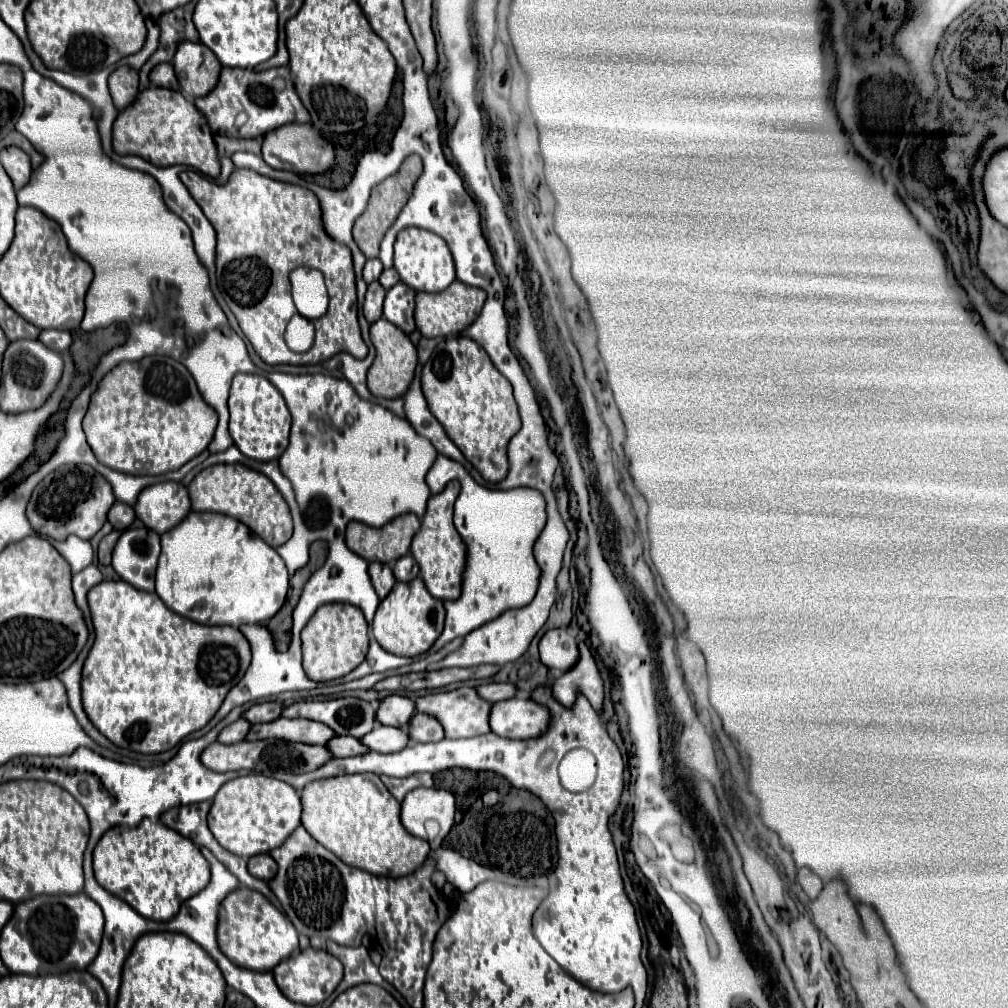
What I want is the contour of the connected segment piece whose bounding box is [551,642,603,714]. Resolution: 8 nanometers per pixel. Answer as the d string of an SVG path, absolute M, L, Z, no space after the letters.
M585 642L579 644L579 654L581 654L579 664L575 664L575 668L571 672L565 672L561 678L557 678L553 682L551 694L561 706L571 708L577 700L577 694L581 692L591 702L595 712L601 714L601 710L603 710L603 680L601 680L597 662Z

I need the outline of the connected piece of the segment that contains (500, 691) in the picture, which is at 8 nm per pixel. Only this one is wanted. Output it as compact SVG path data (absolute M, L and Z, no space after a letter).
M481 684L477 686L477 692L489 702L499 702L513 698L517 694L517 688L513 684Z

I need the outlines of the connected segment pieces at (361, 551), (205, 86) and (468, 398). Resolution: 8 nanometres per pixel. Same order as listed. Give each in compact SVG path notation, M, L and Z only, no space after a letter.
M403 514L381 528L371 528L363 522L347 524L347 546L369 562L389 564L409 552L411 540L419 530L421 520L415 514Z
M181 42L175 52L173 66L183 92L187 92L191 98L207 96L219 82L223 68L217 56L205 44L195 42Z
M455 336L441 340L427 364L421 372L423 394L429 402L429 410L433 416L443 424L447 436L455 442L455 446L463 452L463 456L479 470L479 474L487 482L501 482L509 472L509 458L507 458L507 444L519 432L521 420L517 414L517 404L513 400L513 388L505 380L505 376L493 366L491 358L485 358L485 350L467 336Z

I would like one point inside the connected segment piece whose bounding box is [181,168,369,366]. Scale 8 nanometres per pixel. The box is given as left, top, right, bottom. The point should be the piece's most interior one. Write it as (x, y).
(265, 229)

